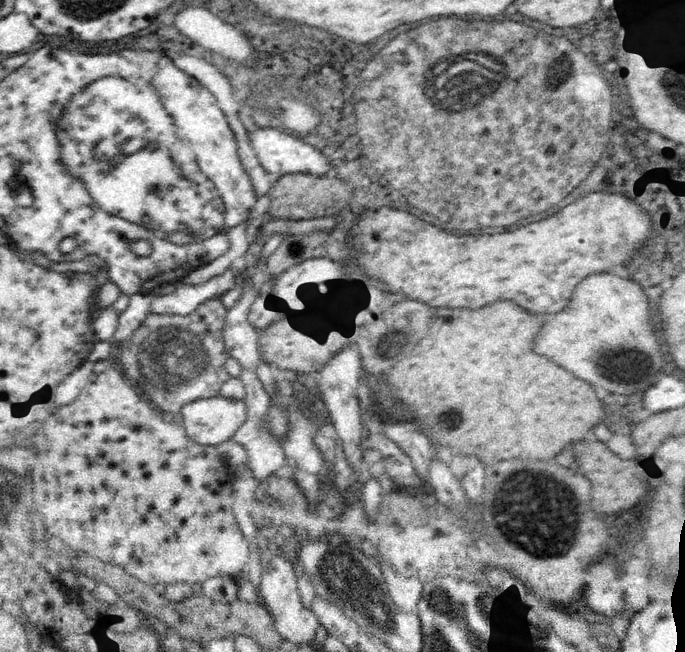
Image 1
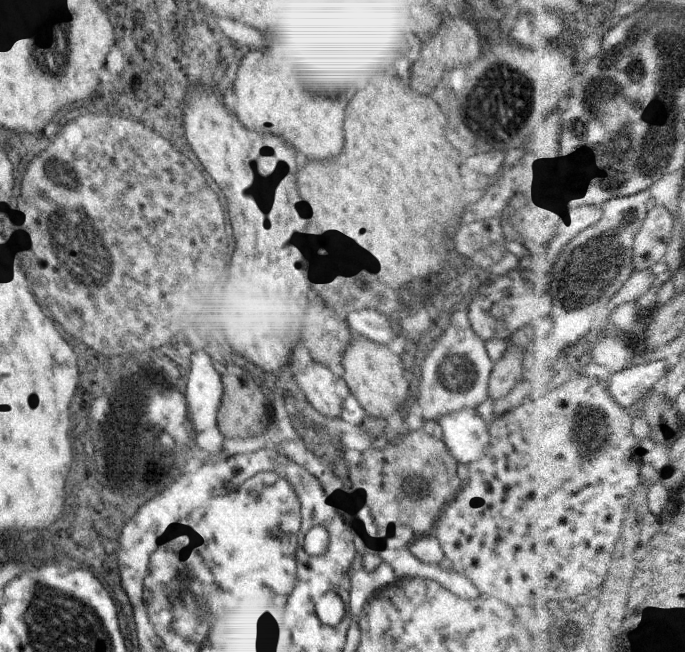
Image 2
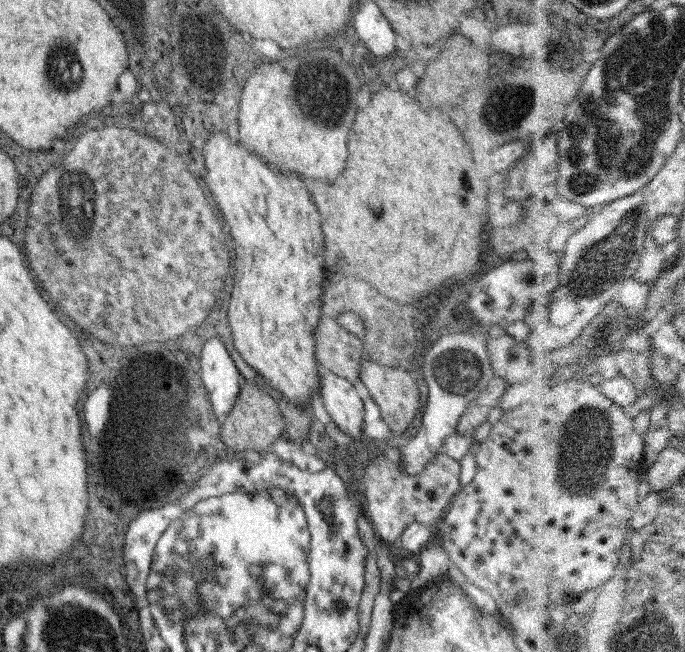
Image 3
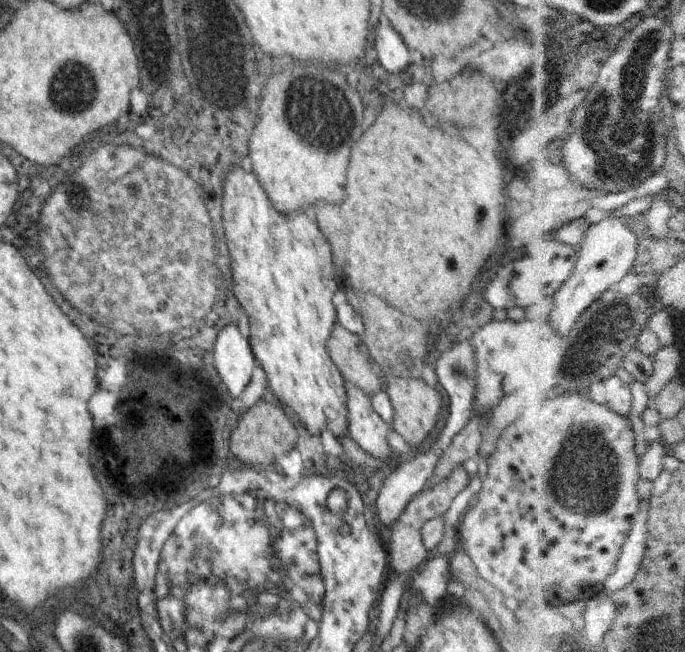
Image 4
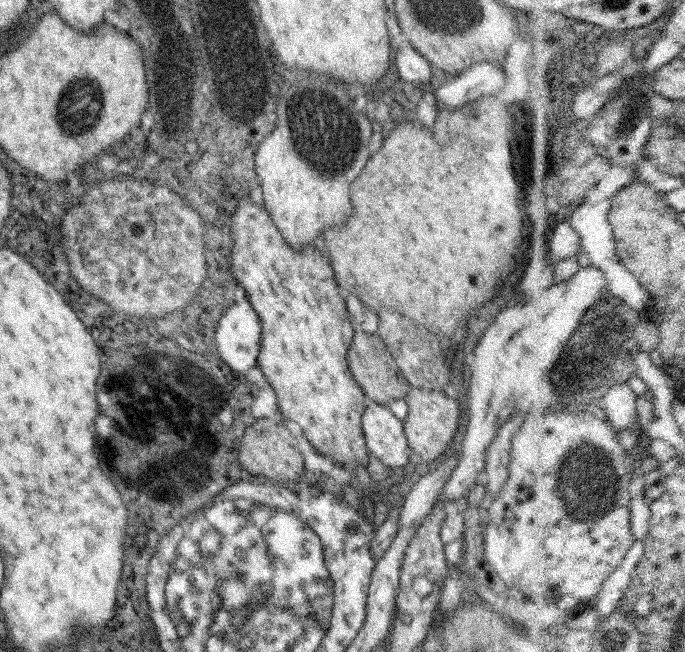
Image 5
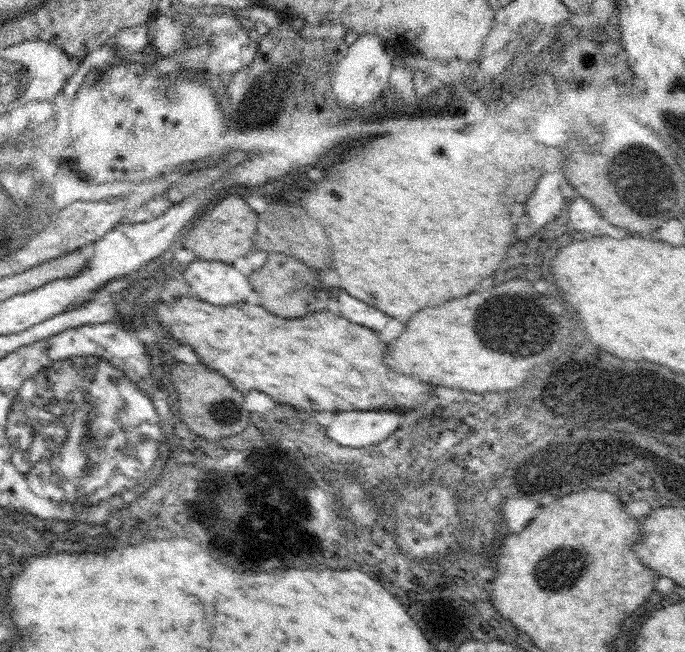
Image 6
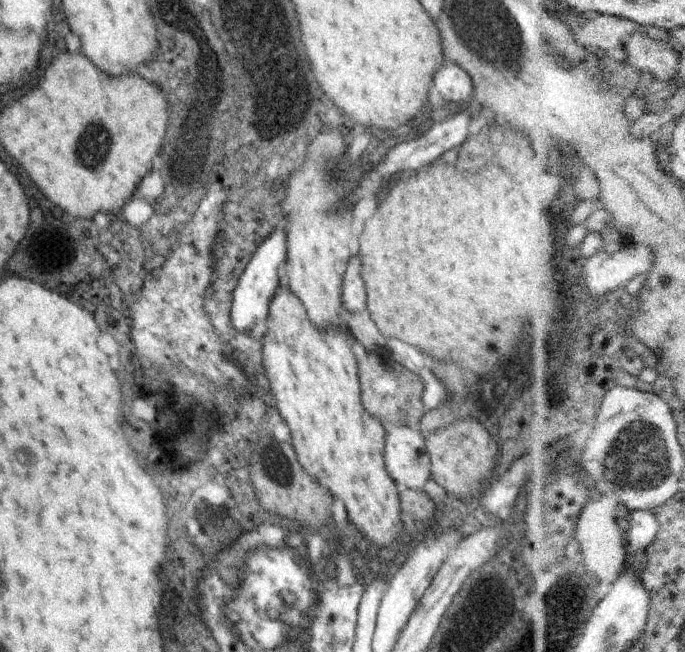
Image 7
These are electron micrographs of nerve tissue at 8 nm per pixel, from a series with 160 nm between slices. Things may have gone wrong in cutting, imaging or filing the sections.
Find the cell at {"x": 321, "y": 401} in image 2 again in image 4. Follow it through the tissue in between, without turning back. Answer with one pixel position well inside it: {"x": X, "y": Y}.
{"x": 369, "y": 429}

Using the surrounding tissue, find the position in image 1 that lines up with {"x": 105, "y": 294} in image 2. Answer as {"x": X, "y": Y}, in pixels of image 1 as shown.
{"x": 422, "y": 100}

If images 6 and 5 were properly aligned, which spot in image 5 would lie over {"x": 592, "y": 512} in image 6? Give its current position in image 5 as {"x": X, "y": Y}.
{"x": 137, "y": 92}

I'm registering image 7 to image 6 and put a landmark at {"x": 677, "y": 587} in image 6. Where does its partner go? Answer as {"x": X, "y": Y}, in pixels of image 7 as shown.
{"x": 55, "y": 13}

